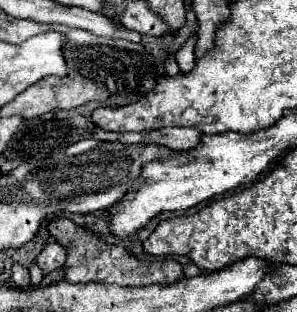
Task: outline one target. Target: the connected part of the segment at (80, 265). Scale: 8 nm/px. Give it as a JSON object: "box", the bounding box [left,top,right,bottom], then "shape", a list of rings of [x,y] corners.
{"box":[47,218,183,286],"shape":[[[55,218],[49,222],[47,230],[51,232],[51,236],[63,244],[67,248],[67,270],[65,270],[65,278],[73,284],[79,282],[113,282],[119,286],[149,286],[149,284],[167,284],[167,282],[175,282],[175,276],[181,276],[183,266],[179,262],[173,260],[157,260],[151,264],[143,264],[139,258],[135,258],[133,254],[129,254],[125,248],[117,246],[117,244],[107,244],[103,242],[95,232],[75,224],[69,218]]]}

